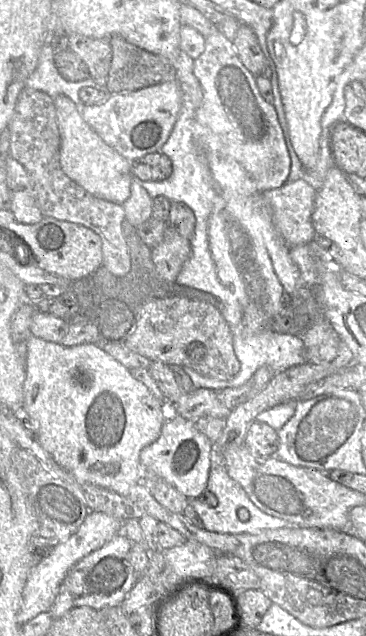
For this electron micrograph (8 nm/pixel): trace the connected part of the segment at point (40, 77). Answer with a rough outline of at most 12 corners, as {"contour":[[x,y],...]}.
{"contour":[[51,44],[41,48],[37,66],[25,87],[55,99],[69,97],[82,105],[83,87],[105,89],[91,77],[64,79],[54,62]]}

